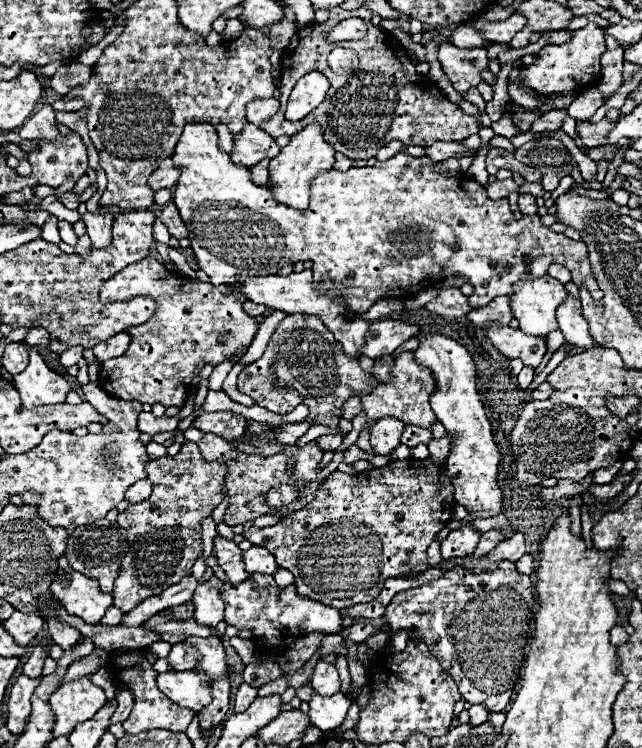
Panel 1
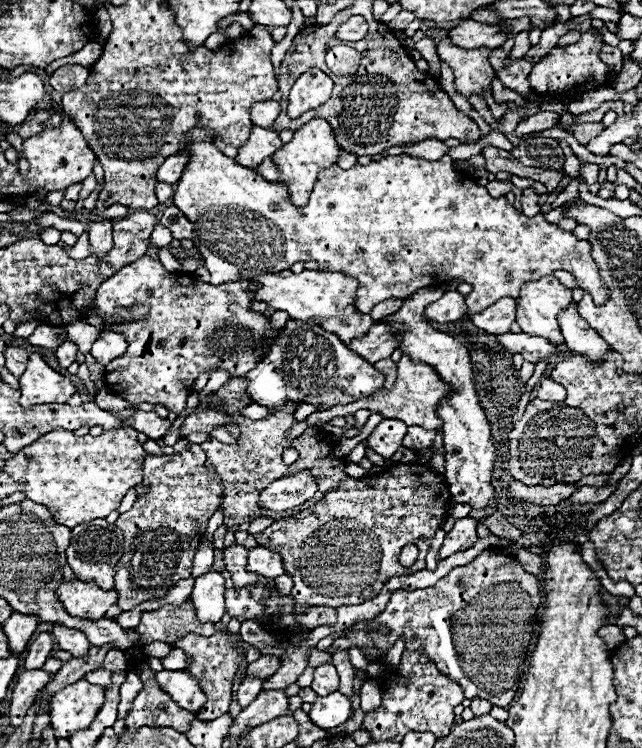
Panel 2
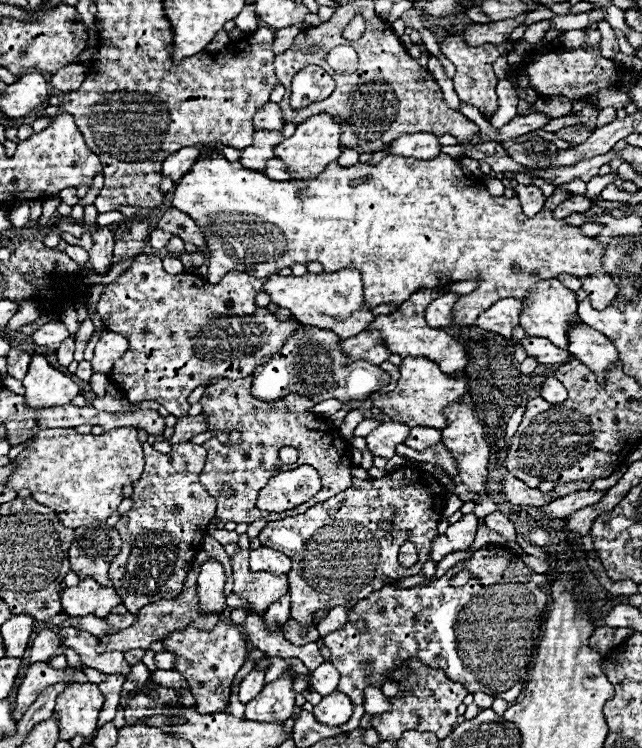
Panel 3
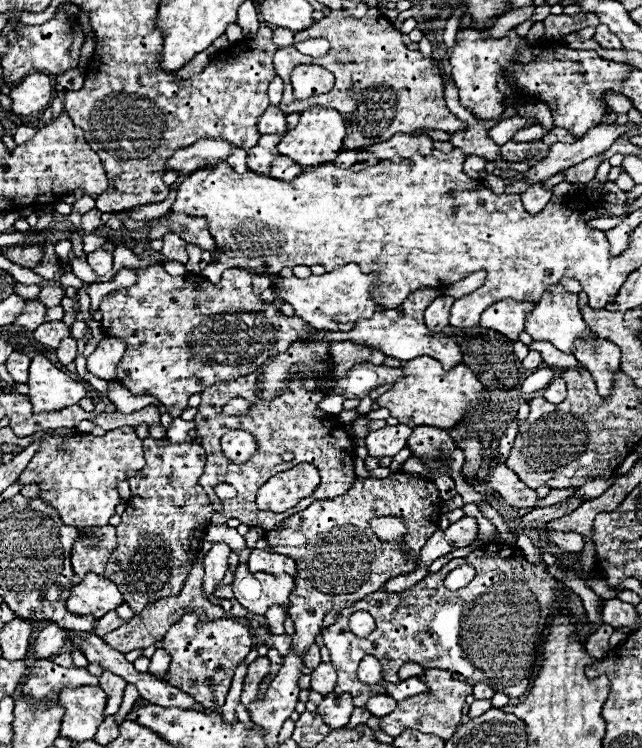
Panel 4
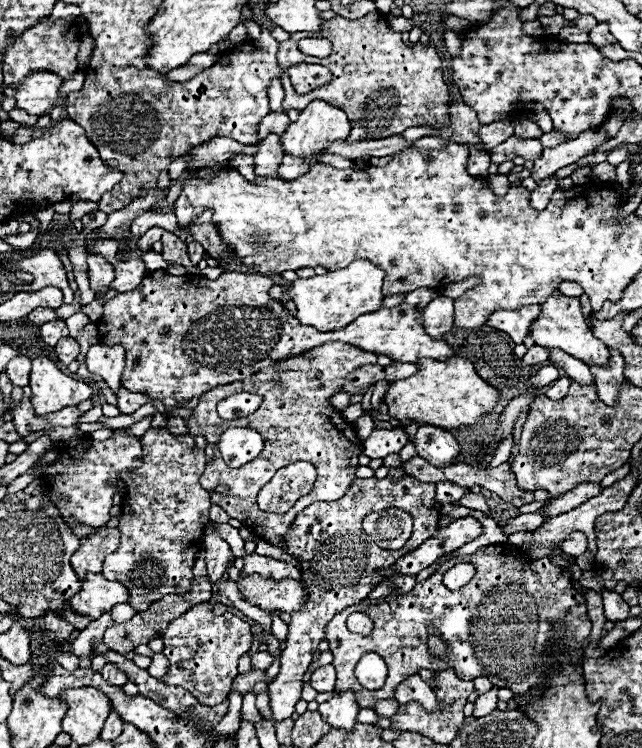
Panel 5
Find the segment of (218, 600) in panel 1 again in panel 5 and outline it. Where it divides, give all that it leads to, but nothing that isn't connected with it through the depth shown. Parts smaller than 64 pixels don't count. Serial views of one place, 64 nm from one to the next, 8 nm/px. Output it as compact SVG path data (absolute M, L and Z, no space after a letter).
M216 522L206 524L204 532L204 550L206 550L206 568L208 568L208 580L216 584L224 572L224 566L228 558L232 556L230 546L226 540L216 532Z

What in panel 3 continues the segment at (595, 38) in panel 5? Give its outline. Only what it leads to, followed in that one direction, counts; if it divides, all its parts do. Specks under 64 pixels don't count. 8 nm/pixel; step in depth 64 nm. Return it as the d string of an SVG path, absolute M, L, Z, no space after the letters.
M604 20L598 22L598 30L600 30L600 36L602 36L600 48L604 50L604 58L612 58L618 52L618 38L612 32L612 28L608 28L608 22L604 22Z

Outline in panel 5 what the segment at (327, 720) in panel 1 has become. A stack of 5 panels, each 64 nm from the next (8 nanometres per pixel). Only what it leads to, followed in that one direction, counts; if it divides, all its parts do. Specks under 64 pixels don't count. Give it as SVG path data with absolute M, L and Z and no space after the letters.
M342 692L336 698L322 702L318 710L324 716L324 720L328 720L328 724L332 728L342 728L342 730L350 732L356 724L356 716L358 716L360 706L356 704L354 692Z

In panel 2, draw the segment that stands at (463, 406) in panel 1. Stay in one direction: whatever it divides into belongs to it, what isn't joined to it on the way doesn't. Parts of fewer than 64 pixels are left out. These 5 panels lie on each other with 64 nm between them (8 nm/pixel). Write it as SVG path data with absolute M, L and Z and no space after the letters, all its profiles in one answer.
M424 288L424 290L418 290L416 294L412 294L410 298L404 300L402 308L396 314L390 314L390 316L382 318L380 322L382 324L402 324L404 332L400 334L400 346L398 346L402 350L402 354L410 356L412 360L420 360L424 364L434 366L436 372L454 388L452 396L444 398L440 402L440 408L438 408L438 416L444 420L444 426L442 426L442 438L444 438L444 448L446 448L446 474L444 476L446 476L446 482L450 486L450 496L452 496L454 502L470 504L472 508L486 508L486 506L494 504L494 490L492 490L492 482L490 482L490 478L492 478L492 466L494 466L494 444L490 442L490 428L488 428L484 410L478 404L476 390L474 390L474 384L472 384L470 354L468 354L468 350L458 340L454 340L452 336L448 336L444 332L434 330L426 322L426 318L424 318L424 308L432 300L438 300L442 294L444 294L442 288Z

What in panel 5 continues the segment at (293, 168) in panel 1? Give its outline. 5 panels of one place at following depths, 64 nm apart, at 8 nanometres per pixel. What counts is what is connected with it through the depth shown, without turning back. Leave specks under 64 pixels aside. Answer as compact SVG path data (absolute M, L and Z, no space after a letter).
M312 100L302 112L300 112L300 118L296 122L292 122L288 126L288 132L284 132L280 136L282 140L282 148L286 154L292 154L292 156L306 156L308 160L316 160L320 154L322 148L326 148L330 142L336 142L336 140L344 140L348 134L350 134L350 120L346 116L344 110L340 110L338 106L332 106L324 100Z

